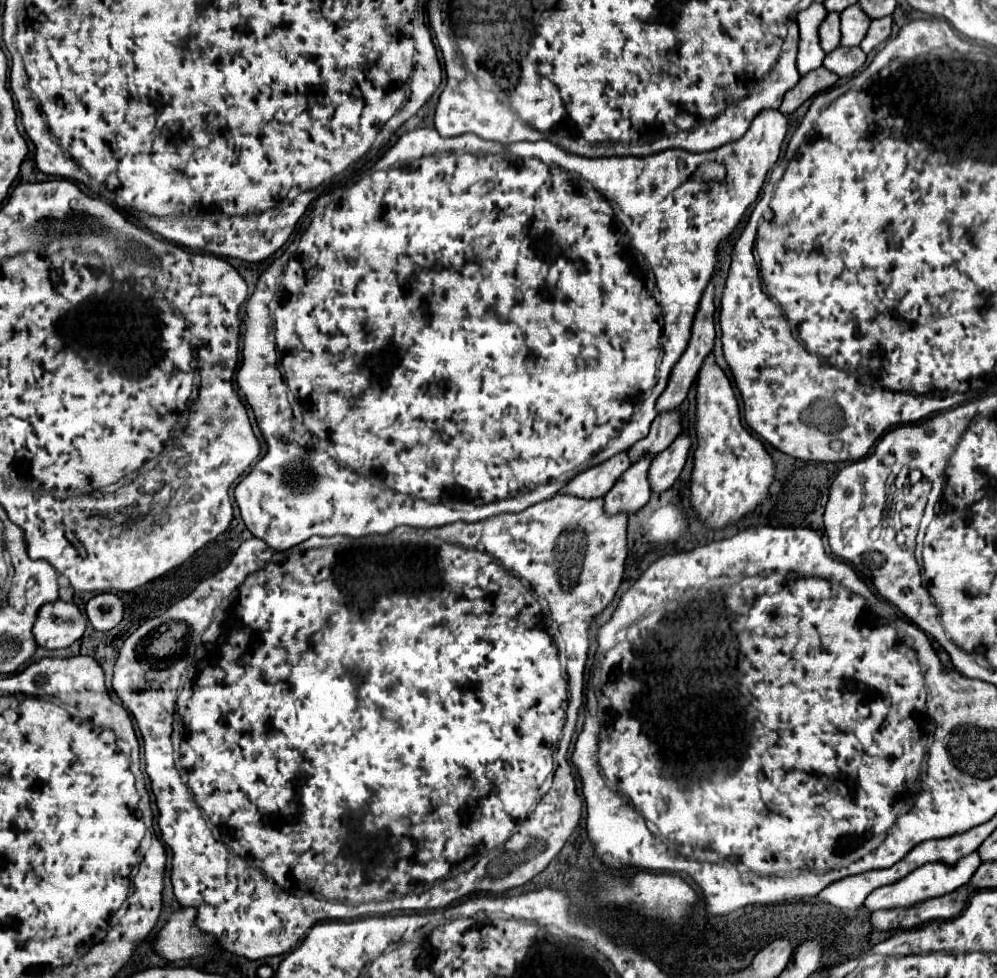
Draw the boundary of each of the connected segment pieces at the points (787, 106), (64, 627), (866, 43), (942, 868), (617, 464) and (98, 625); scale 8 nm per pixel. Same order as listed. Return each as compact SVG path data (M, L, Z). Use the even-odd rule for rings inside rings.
M819 67L819 69L809 71L807 75L801 77L801 81L799 81L793 89L789 89L789 91L785 93L779 111L785 113L785 115L793 113L799 105L803 105L803 103L805 103L807 99L811 99L813 95L817 95L817 93L833 87L833 85L837 83L837 79L839 79L839 77L837 77L835 73L831 73L829 69L825 69L825 67Z
M53 601L39 609L33 635L39 647L63 649L75 643L85 631L85 617L75 603Z
M881 17L881 19L875 19L871 21L871 27L869 27L869 33L865 35L863 43L861 43L861 49L865 53L873 51L877 45L881 45L889 35L891 35L891 25L893 25L893 19L891 17Z
M973 851L971 855L961 857L955 865L943 865L943 863L927 863L927 865L921 865L919 869L915 869L907 877L903 877L903 881L899 881L895 885L885 885L883 889L875 889L875 893L871 893L871 897L867 897L865 907L869 911L891 909L891 907L909 907L909 905L921 903L921 901L931 899L931 897L947 895L947 893L955 891L959 885L965 885L971 879L971 875L977 871L979 865L981 865L981 857L979 857L977 851Z
M621 451L615 457L607 459L603 465L597 465L579 473L575 479L567 483L563 491L583 497L583 499L603 497L615 485L615 481L623 475L623 471L629 467L631 467L629 451Z
M97 593L87 601L85 613L97 631L109 631L123 619L123 603L113 593Z

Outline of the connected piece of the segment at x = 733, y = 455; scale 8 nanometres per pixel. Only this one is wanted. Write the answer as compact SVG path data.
M709 353L703 361L699 375L697 375L697 449L695 449L695 469L691 475L691 505L699 513L701 521L705 521L707 527L721 529L729 523L739 521L747 511L755 509L767 495L767 489L773 481L775 467L769 457L769 453L763 449L763 443L755 439L739 419L739 407L737 399L731 387L731 381L723 373L723 369L715 363L715 355Z

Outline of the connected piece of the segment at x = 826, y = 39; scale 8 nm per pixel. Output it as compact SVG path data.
M833 11L827 15L827 19L823 21L819 29L819 39L825 53L831 53L833 49L839 47L841 43L841 15L839 13Z

